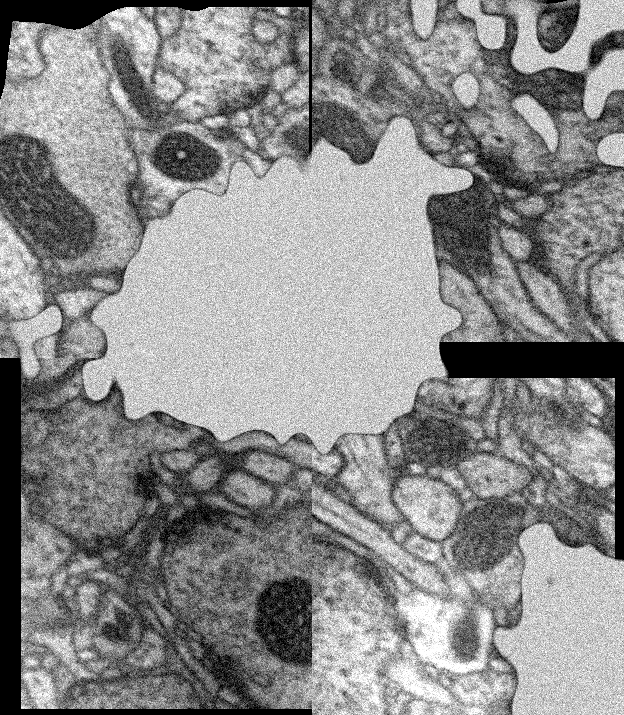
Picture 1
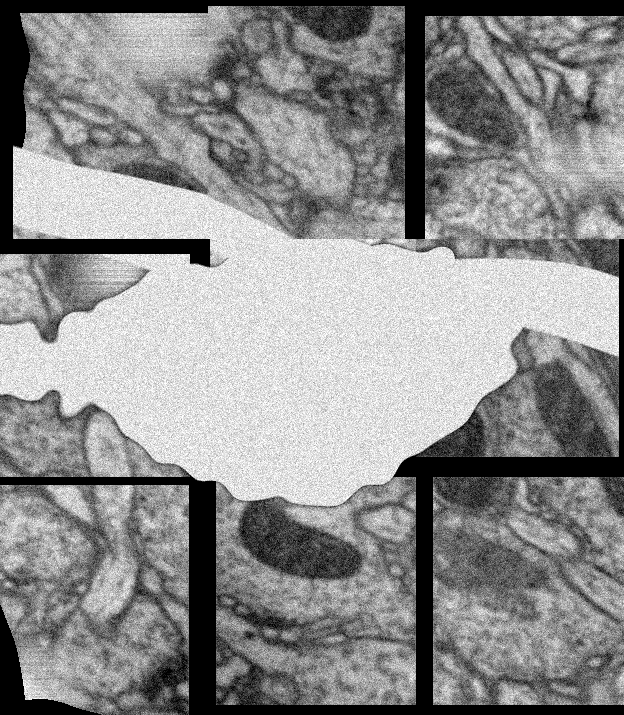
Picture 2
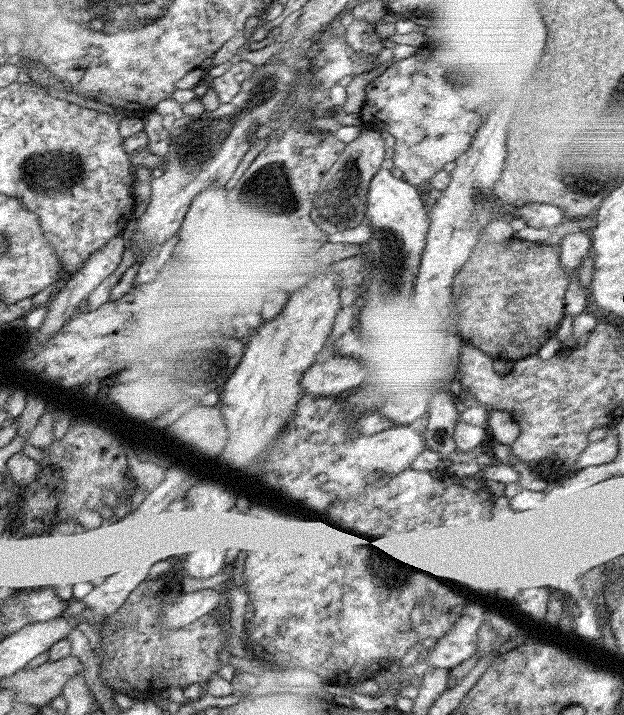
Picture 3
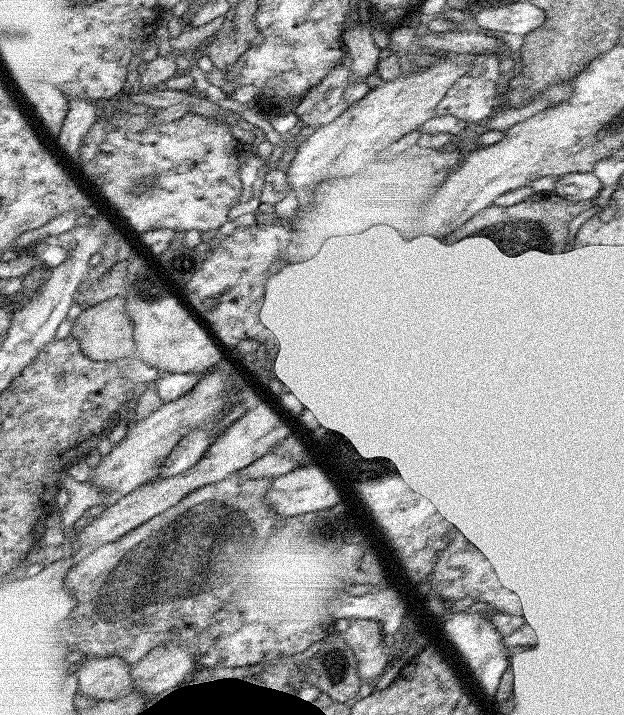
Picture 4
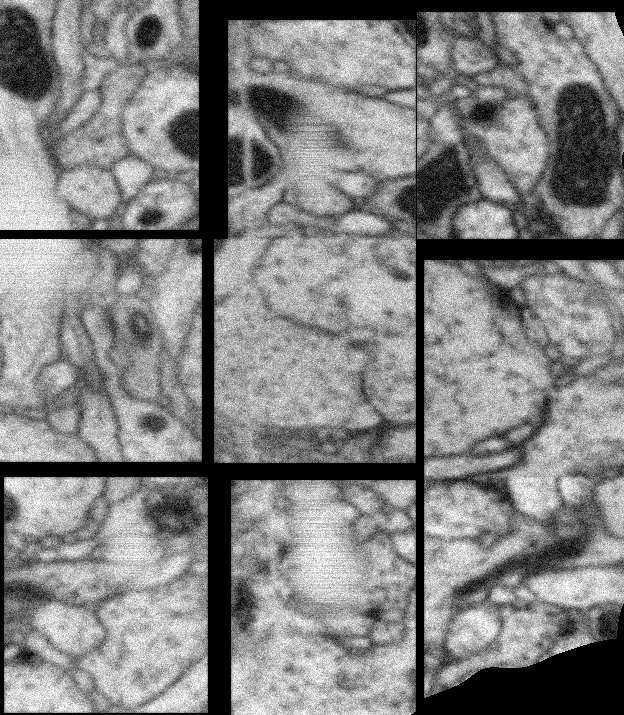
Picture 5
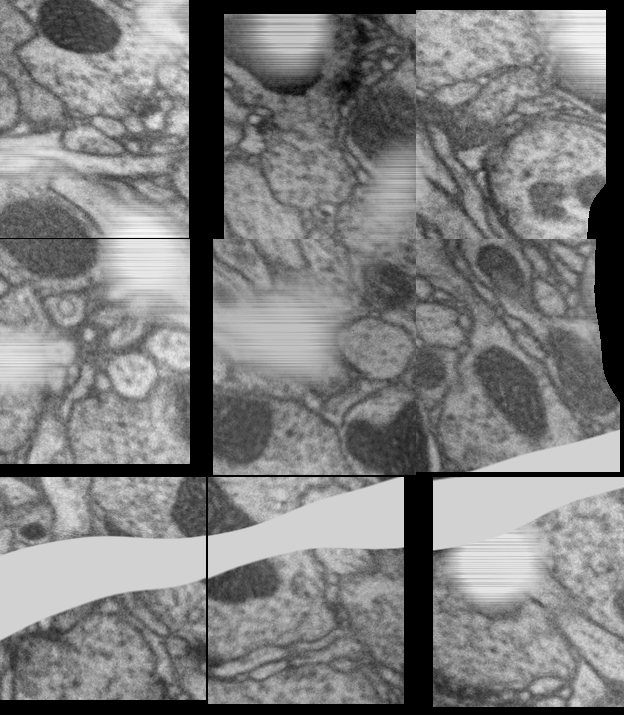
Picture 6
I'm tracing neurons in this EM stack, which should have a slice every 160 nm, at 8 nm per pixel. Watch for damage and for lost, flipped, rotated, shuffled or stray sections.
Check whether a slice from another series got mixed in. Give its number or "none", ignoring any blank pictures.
5

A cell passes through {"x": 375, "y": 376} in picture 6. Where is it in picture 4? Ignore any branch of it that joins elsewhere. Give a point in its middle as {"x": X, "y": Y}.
{"x": 181, "y": 323}

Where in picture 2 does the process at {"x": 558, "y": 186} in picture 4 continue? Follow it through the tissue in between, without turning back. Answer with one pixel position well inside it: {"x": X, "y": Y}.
{"x": 72, "y": 131}

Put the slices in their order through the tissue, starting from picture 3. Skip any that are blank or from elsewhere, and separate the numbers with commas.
3, 1, 6, 2, 4

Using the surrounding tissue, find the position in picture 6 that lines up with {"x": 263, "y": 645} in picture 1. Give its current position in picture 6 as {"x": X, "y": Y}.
{"x": 188, "y": 531}

